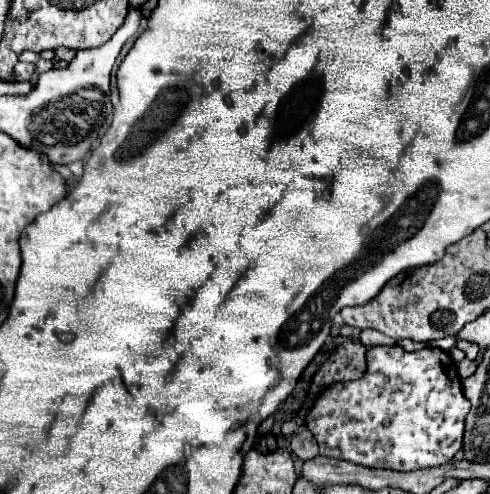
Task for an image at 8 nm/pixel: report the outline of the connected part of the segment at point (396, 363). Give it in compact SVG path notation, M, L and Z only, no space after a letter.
M376 345L366 349L366 371L356 381L332 383L322 389L306 415L306 427L316 437L320 455L344 459L364 467L414 471L448 463L462 449L464 417L470 411L462 393L462 379L456 361L442 349L426 347L408 353L402 347Z

